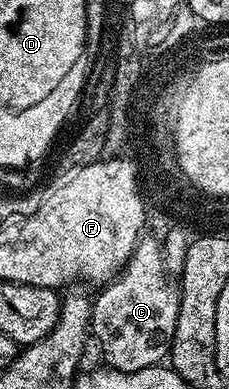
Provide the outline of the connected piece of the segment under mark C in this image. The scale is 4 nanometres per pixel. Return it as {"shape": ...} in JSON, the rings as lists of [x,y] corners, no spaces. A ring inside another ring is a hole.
{"shape":[[[153,235],[142,236],[133,248],[125,268],[98,293],[101,294],[92,298],[91,333],[95,341],[97,337],[97,345],[105,356],[104,364],[110,369],[118,369],[124,373],[138,373],[152,365],[162,364],[169,356],[175,335],[175,323],[179,319],[179,289],[165,272],[161,241]]]}

